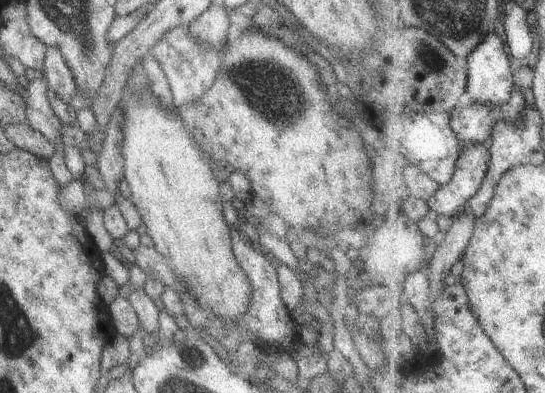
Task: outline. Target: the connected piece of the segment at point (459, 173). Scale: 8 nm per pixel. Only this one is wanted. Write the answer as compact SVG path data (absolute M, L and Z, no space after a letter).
M470 143L461 151L451 181L443 185L427 187L427 198L433 214L451 218L466 206L480 190L492 162L488 143Z

